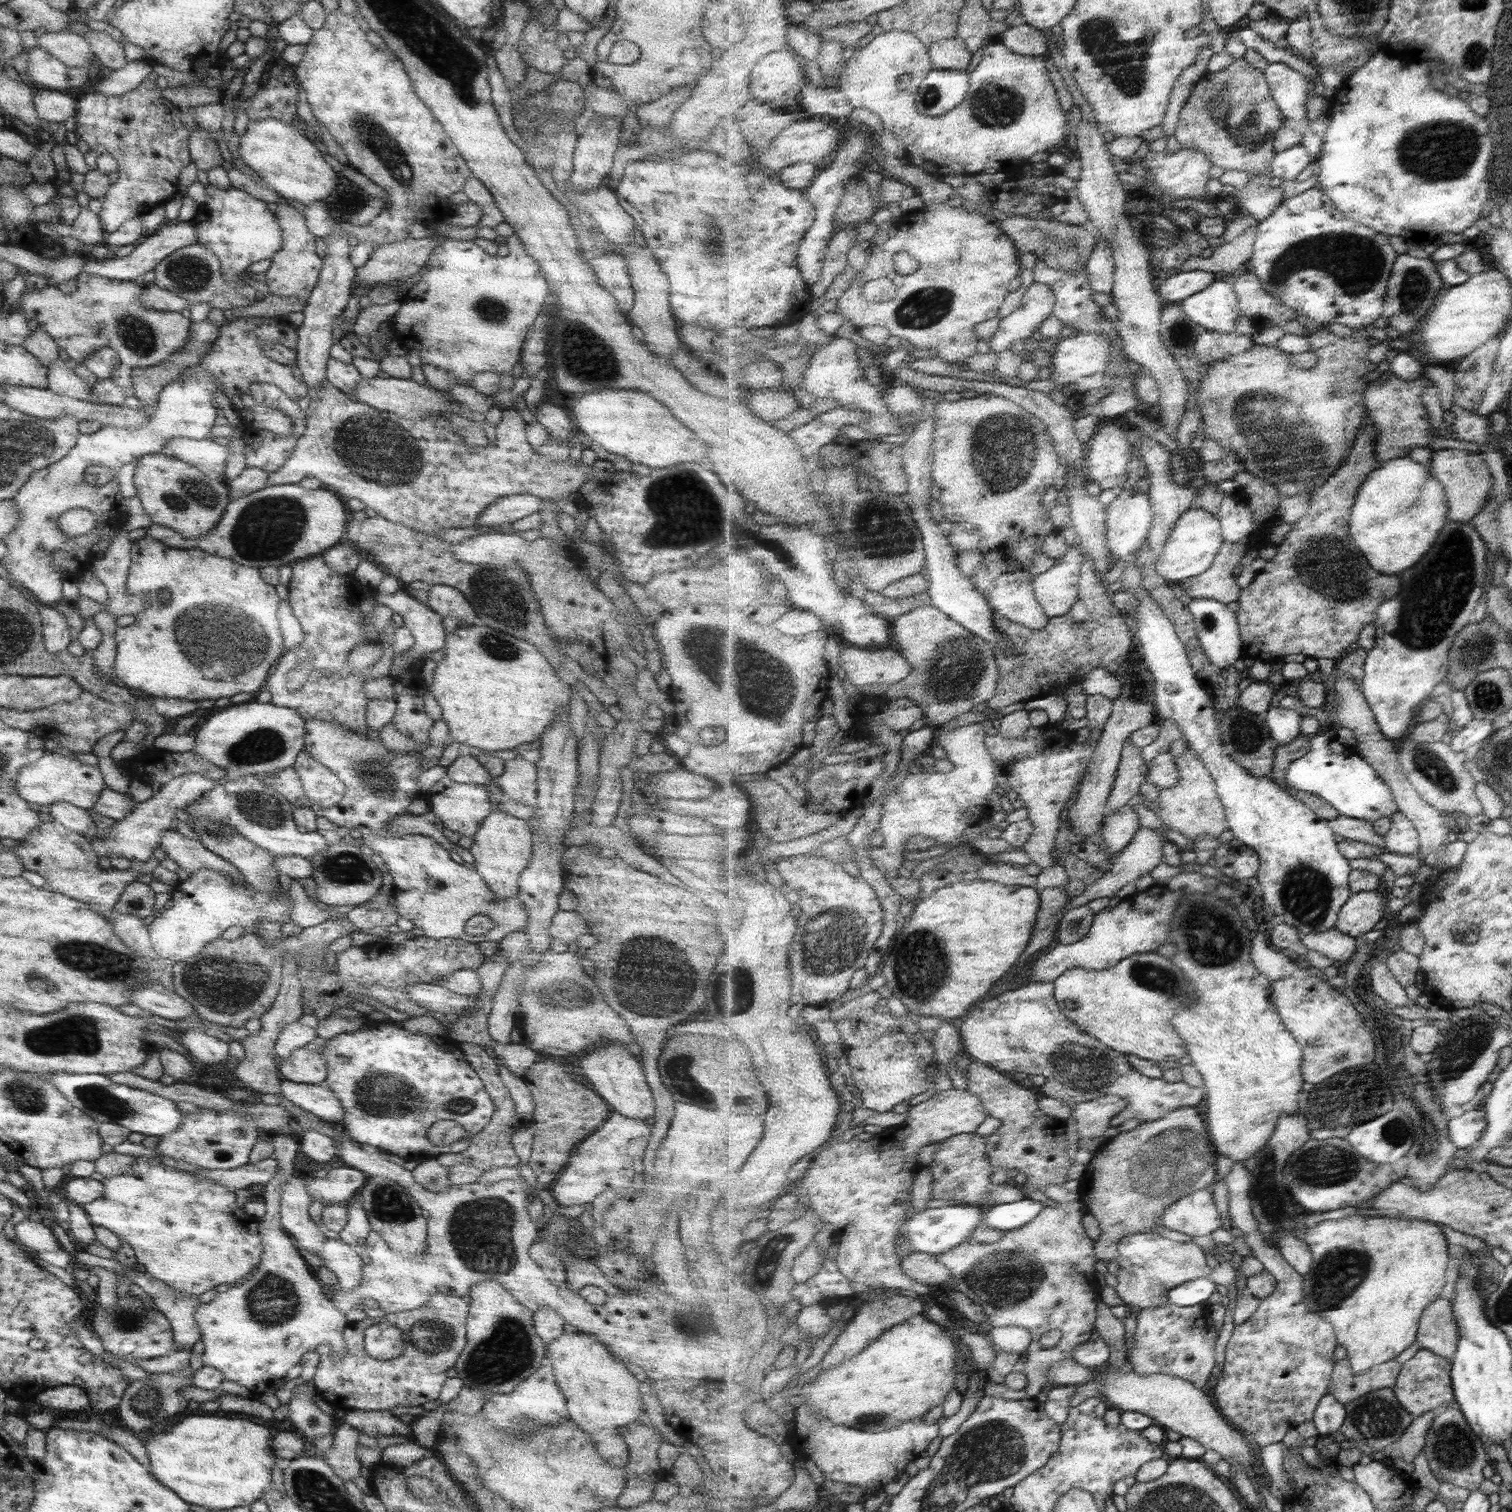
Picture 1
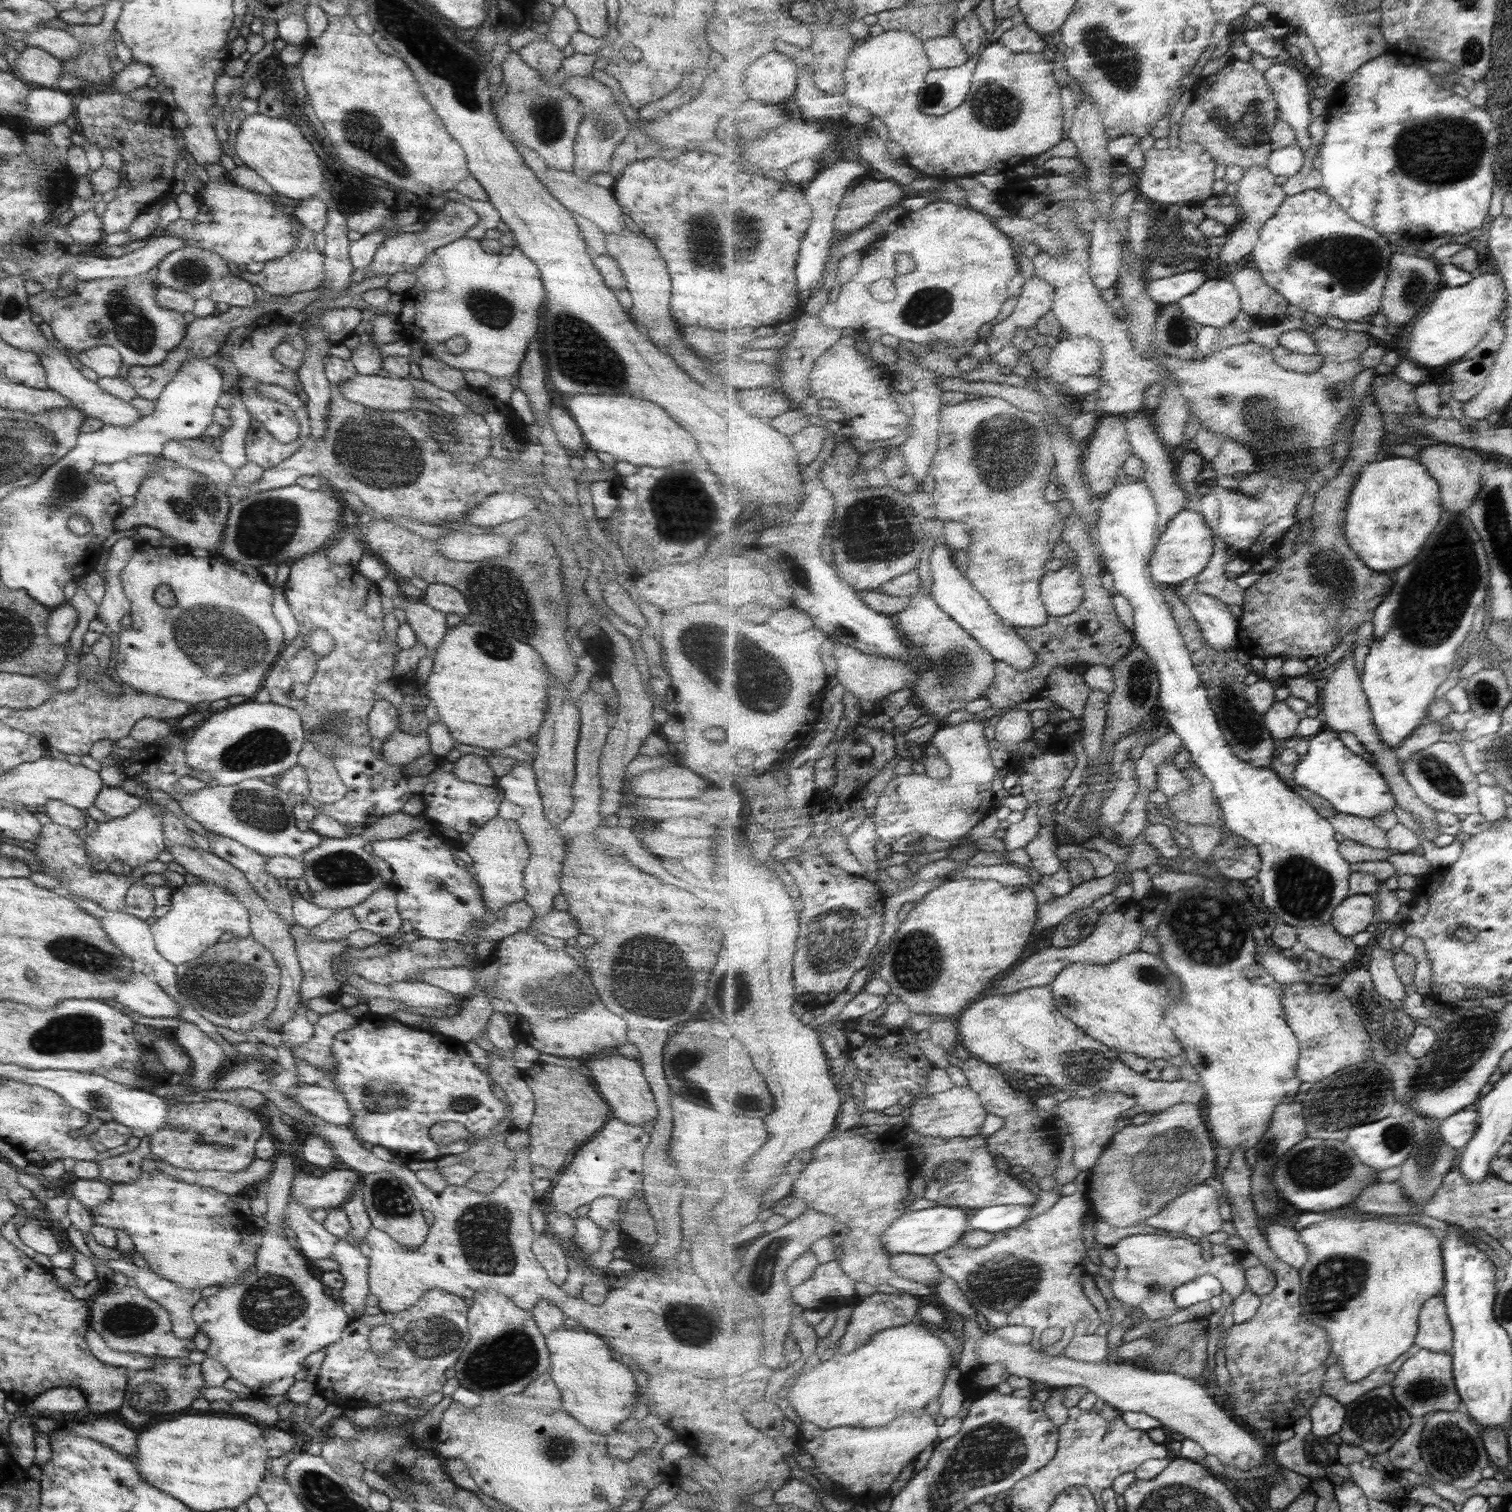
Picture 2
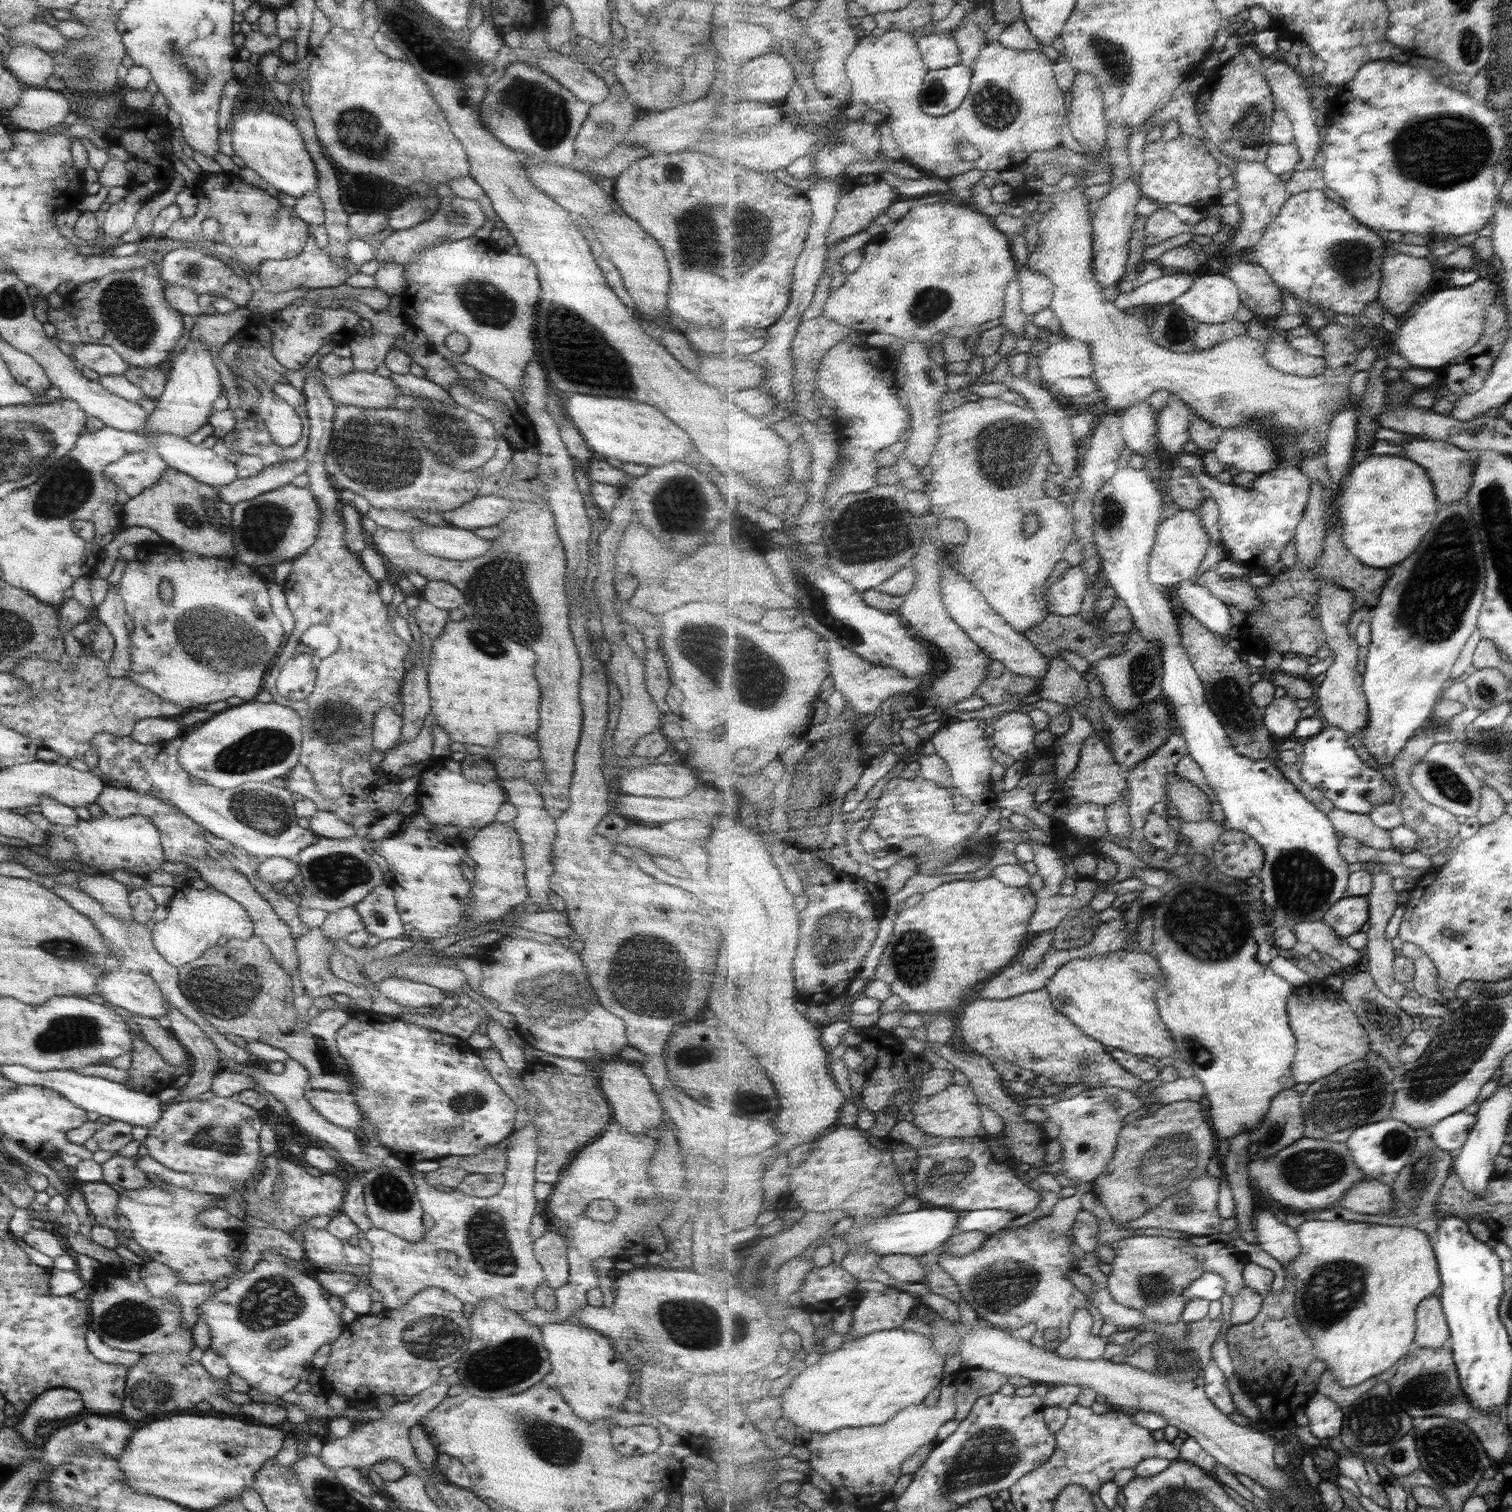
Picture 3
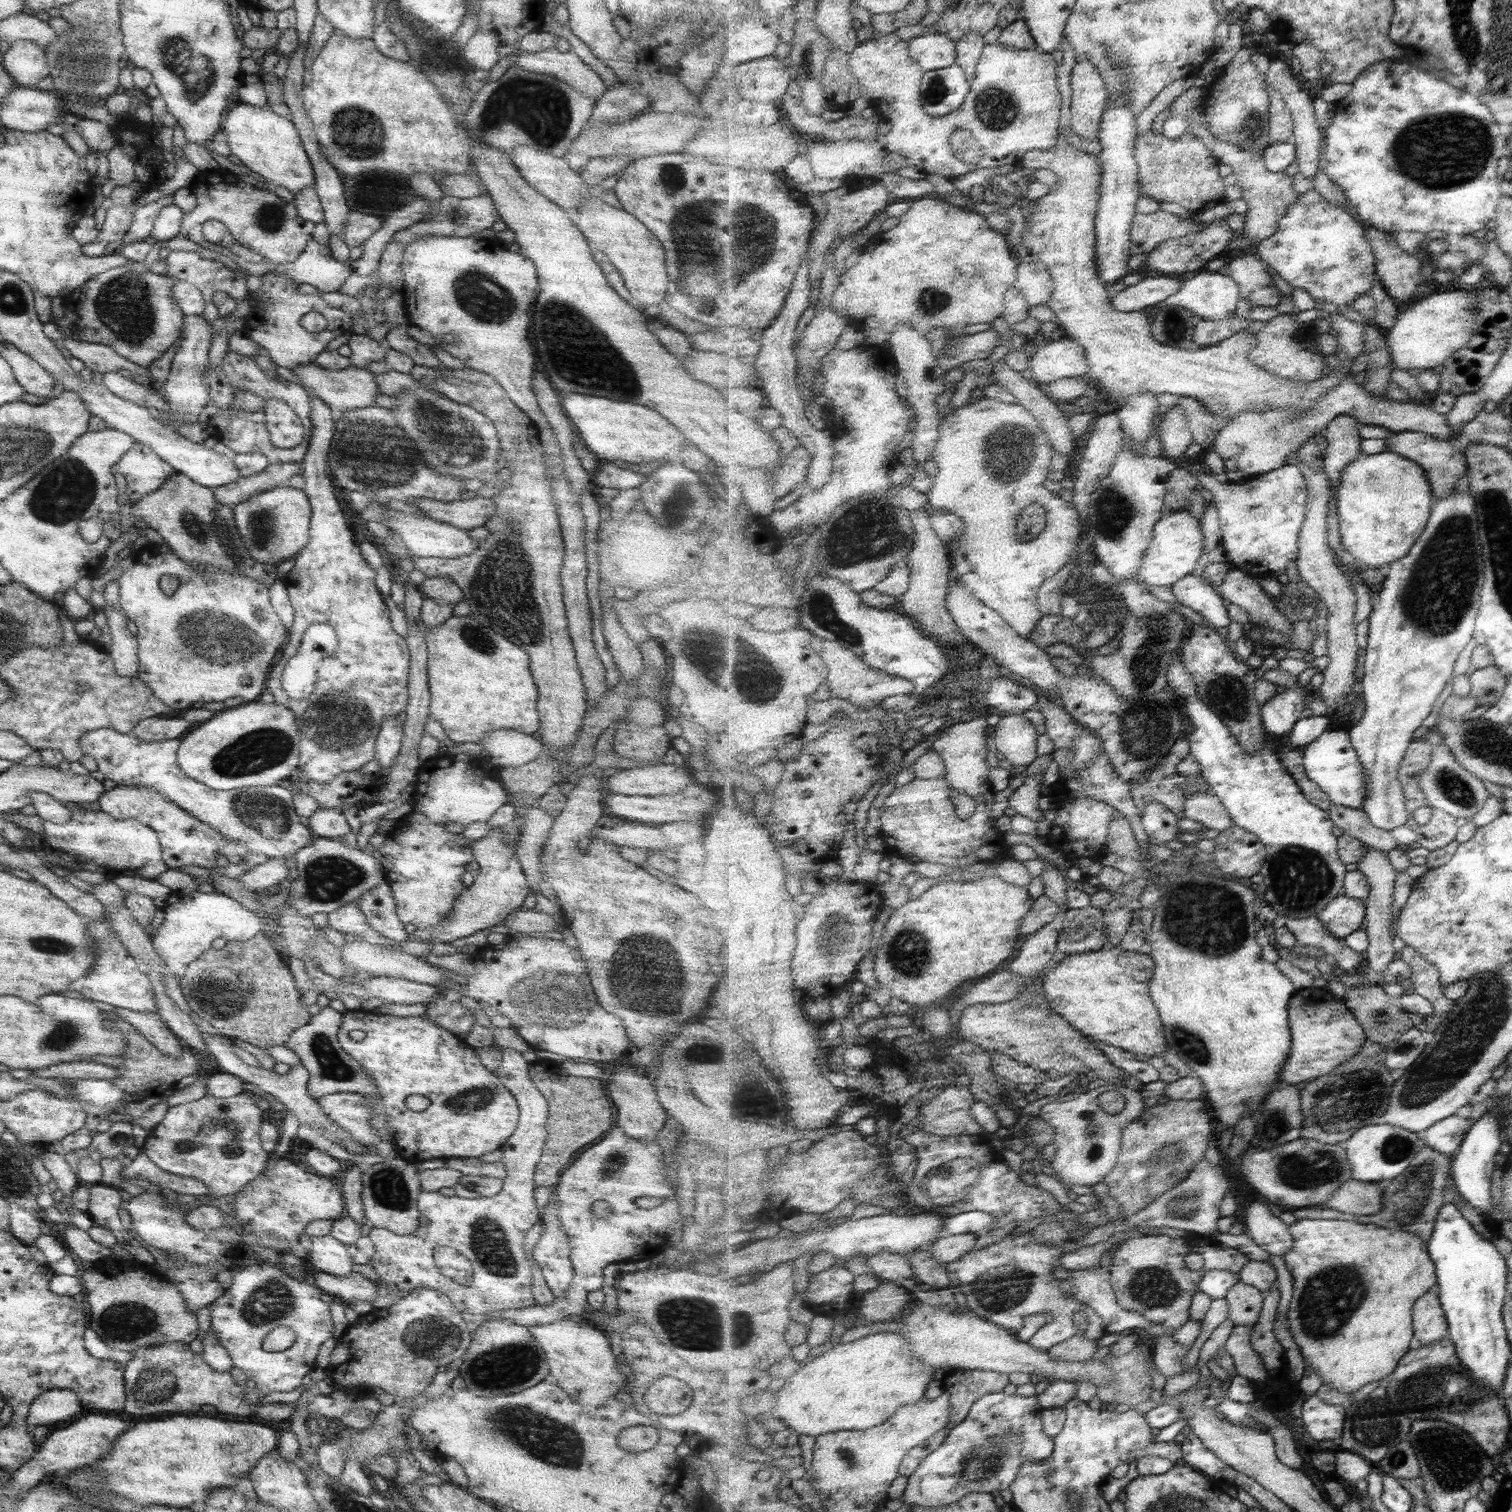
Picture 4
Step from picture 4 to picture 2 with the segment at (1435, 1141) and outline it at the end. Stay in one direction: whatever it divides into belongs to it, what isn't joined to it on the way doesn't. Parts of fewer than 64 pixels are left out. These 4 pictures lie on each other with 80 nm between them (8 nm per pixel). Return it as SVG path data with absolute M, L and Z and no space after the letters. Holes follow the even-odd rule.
M1463 1109L1442 1121L1440 1133L1449 1146L1462 1151L1475 1138L1479 1127L1480 1112Z

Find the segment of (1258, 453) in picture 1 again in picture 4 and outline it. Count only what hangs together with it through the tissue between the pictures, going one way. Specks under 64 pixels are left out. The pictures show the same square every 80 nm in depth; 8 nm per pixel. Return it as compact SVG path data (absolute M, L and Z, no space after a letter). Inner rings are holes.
M1061 135L1056 146L1051 150L1029 151L1020 163L1024 171L1030 168L1052 170L1060 176L1060 179L1045 196L1036 200L1037 208L1036 205L1029 208L1031 215L1025 217L1027 220L1025 226L1029 226L1029 229L1023 231L1021 244L1017 248L1017 257L1020 262L1045 264L1052 273L1053 281L1056 282L1056 293L1052 300L1049 300L1048 306L1055 312L1058 325L1063 329L1063 336L1077 341L1083 346L1089 366L1091 366L1091 371L1086 376L1087 381L1091 380L1093 384L1096 384L1097 389L1101 388L1108 392L1119 404L1123 405L1126 399L1144 392L1190 396L1200 400L1206 410L1229 422L1247 411L1263 413L1279 408L1310 410L1322 396L1334 390L1349 373L1354 371L1354 360L1347 356L1347 352L1343 352L1343 348L1337 347L1334 355L1340 361L1339 367L1327 371L1319 380L1305 382L1283 378L1277 373L1267 372L1265 368L1261 368L1249 360L1249 353L1257 347L1257 338L1247 331L1231 336L1212 347L1201 347L1197 351L1176 348L1155 340L1152 336L1152 323L1149 322L1149 316L1145 316L1145 312L1141 311L1119 312L1112 304L1114 293L1107 290L1107 286L1100 280L1100 269L1097 268L1096 261L1096 214L1100 204L1102 175L1097 155L1073 147L1073 144L1067 143L1067 140Z

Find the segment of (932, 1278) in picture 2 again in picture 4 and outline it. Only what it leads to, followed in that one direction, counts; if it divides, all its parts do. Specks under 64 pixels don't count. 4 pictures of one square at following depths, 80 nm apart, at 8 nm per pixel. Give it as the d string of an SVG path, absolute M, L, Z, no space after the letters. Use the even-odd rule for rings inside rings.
M883 1252L869 1258L867 1264L882 1281L897 1284L907 1279L916 1281L913 1266L905 1255Z

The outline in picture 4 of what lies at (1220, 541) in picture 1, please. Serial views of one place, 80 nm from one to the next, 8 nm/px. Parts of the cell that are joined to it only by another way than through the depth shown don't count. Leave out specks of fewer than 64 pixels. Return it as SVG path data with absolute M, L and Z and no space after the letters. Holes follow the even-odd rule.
M1173 511L1163 517L1154 528L1152 546L1144 558L1140 576L1146 584L1171 587L1184 580L1197 569L1197 562L1205 553L1205 535L1201 530L1200 519L1195 518L1191 511Z

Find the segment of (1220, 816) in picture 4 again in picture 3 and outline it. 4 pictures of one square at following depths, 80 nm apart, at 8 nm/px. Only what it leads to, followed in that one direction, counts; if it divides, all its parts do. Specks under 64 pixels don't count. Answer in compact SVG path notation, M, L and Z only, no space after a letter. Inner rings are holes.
M1169 776L1168 788L1169 799L1177 808L1179 817L1193 822L1212 821L1211 802L1197 784L1181 776Z

